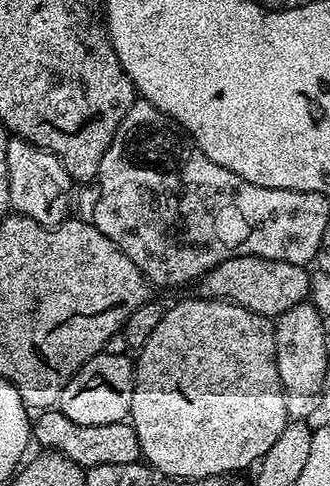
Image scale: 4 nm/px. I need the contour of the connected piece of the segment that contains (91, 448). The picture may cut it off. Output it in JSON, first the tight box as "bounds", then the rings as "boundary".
{"bounds":[31,408,141,468],"boundary":[[[59,408],[40,411],[31,422],[31,438],[38,447],[45,450],[56,450],[58,454],[67,456],[72,462],[88,468],[99,464],[131,464],[141,462],[139,436],[133,431],[128,421],[115,424],[75,424],[63,416]]]}

